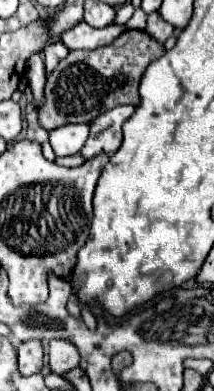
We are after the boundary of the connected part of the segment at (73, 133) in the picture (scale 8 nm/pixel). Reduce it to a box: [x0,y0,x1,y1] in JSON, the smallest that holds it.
[49,123,89,155]

